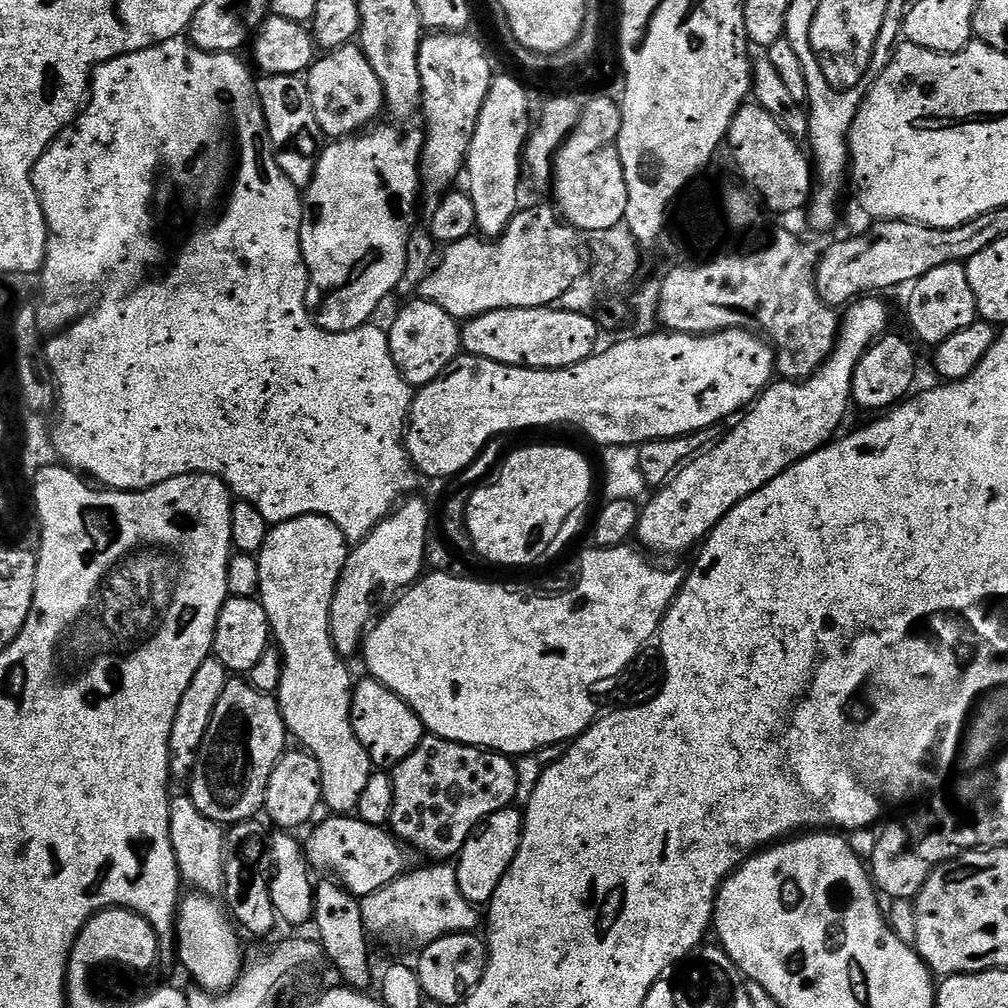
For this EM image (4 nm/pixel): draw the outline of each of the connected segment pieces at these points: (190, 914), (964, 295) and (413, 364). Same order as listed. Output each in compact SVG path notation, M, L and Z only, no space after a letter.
M208 894L185 895L181 899L176 918L176 947L178 960L193 976L195 983L207 992L217 994L228 991L238 982L240 973L246 963L240 957L240 944L236 941L238 928L230 919L229 913L219 903L215 904Z
M947 264L930 270L911 285L908 296L908 324L912 332L924 344L935 346L946 342L946 338L966 330L966 326L977 323L974 290L970 290L970 278L964 264Z
M412 298L407 301L408 304L392 320L392 325L387 325L388 345L390 354L394 358L394 366L398 366L400 375L413 386L423 386L434 382L454 362L457 356L461 355L462 345L460 342L461 325L442 306L434 306L434 302Z

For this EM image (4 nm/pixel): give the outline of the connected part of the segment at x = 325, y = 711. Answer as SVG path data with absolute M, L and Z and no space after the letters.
M303 516L302 518L294 518L293 520L287 520L281 524L269 527L266 542L258 553L258 574L260 575L258 599L261 606L266 610L271 639L274 641L275 647L284 661L282 666L282 682L280 683L280 691L278 693L280 713L284 719L284 726L289 737L293 741L297 740L300 743L297 745L303 751L313 756L318 762L320 769L322 769L322 804L325 809L329 808L327 811L332 814L352 814L356 812L358 802L362 802L362 790L366 790L366 786L369 784L374 771L370 754L366 754L366 746L362 746L362 742L358 742L358 734L354 734L352 729L352 689L354 687L354 679L352 680L352 672L348 669L349 661L336 651L332 635L330 634L330 610L334 602L334 590L338 586L338 578L346 566L346 558L349 551L350 541L342 534L342 530L338 530L338 526L334 526L334 522L330 522L324 516Z

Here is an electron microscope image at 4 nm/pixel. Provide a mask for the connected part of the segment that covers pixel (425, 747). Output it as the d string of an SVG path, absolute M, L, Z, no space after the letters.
M425 735L414 754L391 769L390 775L394 786L390 831L409 849L417 848L422 855L429 856L427 859L432 862L448 862L459 857L462 846L485 820L498 814L498 810L516 804L518 778L516 765L509 757L500 752L489 752L482 748L472 748L468 744L444 740L440 736Z

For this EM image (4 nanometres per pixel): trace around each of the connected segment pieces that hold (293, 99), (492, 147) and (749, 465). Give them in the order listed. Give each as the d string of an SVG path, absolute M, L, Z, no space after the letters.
M261 75L255 81L255 86L268 127L268 140L278 166L296 188L307 189L308 183L314 178L316 161L322 151L322 144L316 141L321 139L322 133L318 118L314 118L314 102L310 102L307 83L300 76Z
M493 75L486 102L482 102L478 122L474 126L474 138L470 138L466 161L466 193L473 200L475 231L481 237L500 236L506 226L510 226L517 212L521 211L520 172L522 176L524 146L533 127L533 117L528 117L527 90L512 76Z
M868 294L847 305L845 312L848 313L843 313L840 321L840 335L836 338L836 349L810 379L795 381L780 378L769 384L751 407L735 421L737 424L729 430L728 436L726 432L726 435L717 442L714 450L702 454L696 460L691 460L673 480L669 480L653 495L656 497L648 505L643 505L635 535L641 549L649 553L684 552L692 547L695 549L709 532L713 532L718 522L722 522L722 518L730 514L735 504L742 502L750 494L762 490L762 486L778 478L778 474L782 474L787 468L793 468L799 460L806 458L811 452L817 452L841 431L840 423L843 422L844 415L852 404L854 370L862 357L868 353L868 349L889 331L888 308L879 300L880 298L879 295Z

